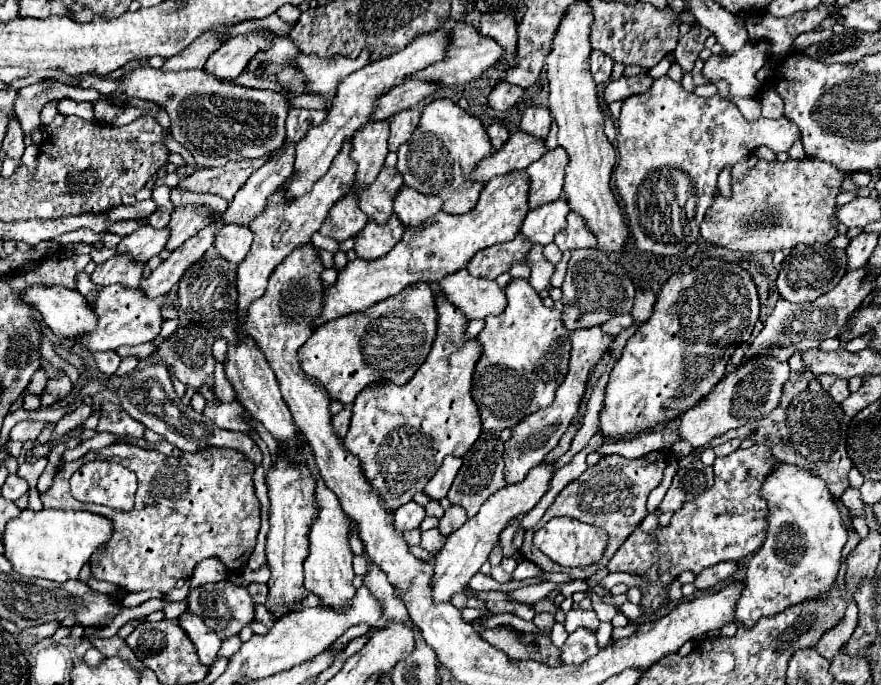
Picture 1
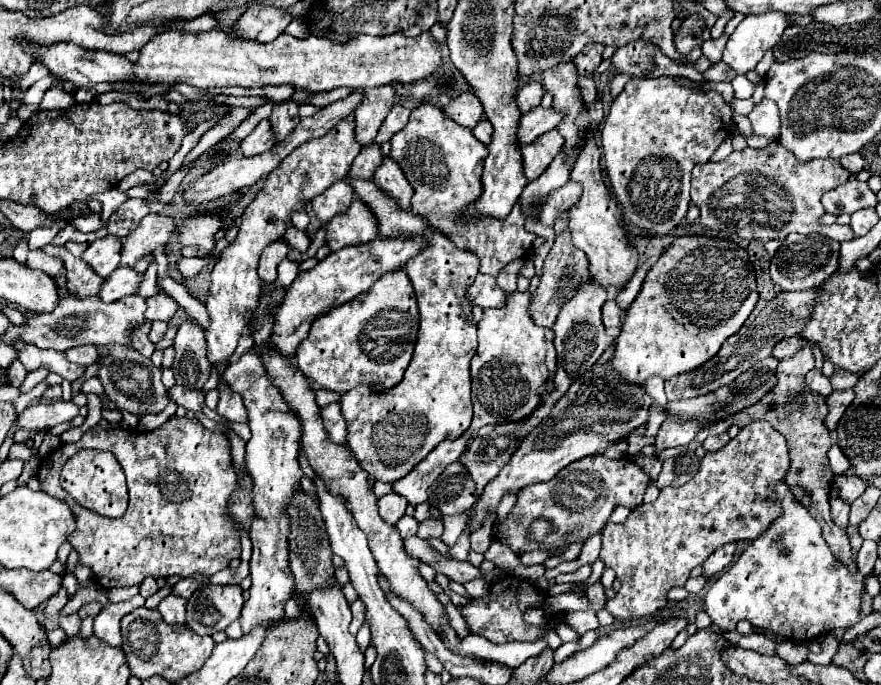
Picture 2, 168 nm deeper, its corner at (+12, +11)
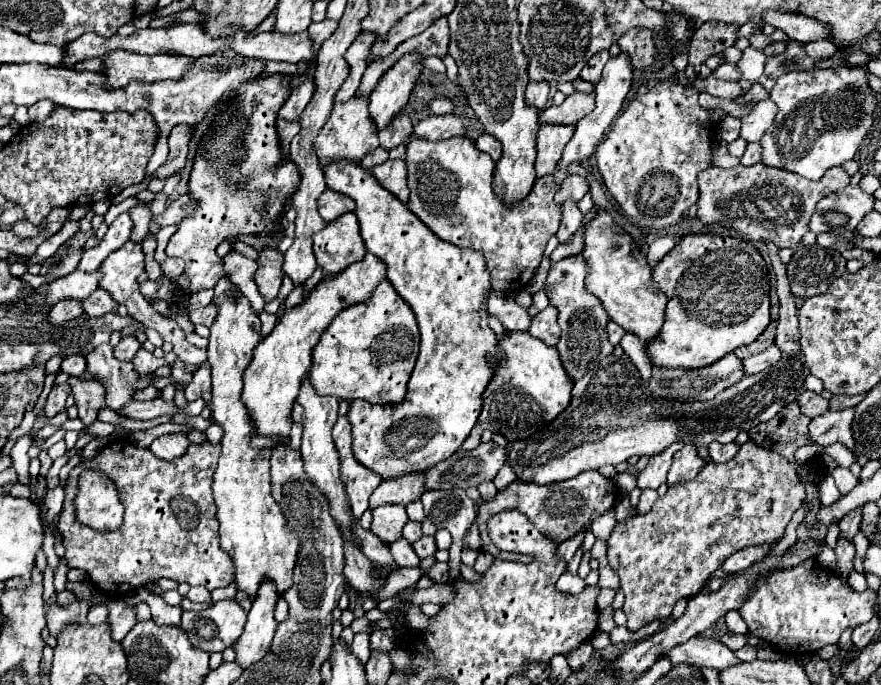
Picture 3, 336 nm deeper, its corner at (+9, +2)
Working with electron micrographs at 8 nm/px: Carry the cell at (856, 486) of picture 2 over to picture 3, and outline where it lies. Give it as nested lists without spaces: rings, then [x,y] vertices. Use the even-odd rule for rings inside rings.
[[[860,506],[860,510],[852,510],[852,514],[846,514],[840,520],[840,536],[844,534],[846,538],[854,538],[854,534],[860,528],[860,522],[862,522],[862,506]]]

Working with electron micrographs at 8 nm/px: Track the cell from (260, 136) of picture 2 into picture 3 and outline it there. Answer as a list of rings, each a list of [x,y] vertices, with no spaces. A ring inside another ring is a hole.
[[[280,120],[278,122],[278,140],[280,140],[280,148],[284,154],[288,154],[288,146],[292,142],[292,138],[300,132],[300,124],[298,122],[286,122],[286,120]]]

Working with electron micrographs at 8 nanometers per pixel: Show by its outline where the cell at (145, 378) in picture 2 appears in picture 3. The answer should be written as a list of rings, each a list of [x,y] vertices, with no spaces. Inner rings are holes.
[[[104,344],[86,356],[88,372],[106,386],[106,402],[112,410],[122,410],[134,400],[140,374],[132,370],[132,362],[120,362],[112,354],[112,346]]]

